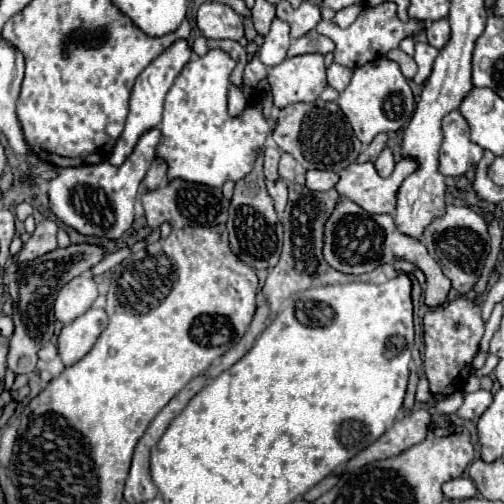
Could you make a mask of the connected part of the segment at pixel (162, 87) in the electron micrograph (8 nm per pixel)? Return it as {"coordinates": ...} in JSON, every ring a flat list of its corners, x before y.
{"coordinates":[[176,40,164,54,160,54,136,80,134,84,134,90,132,90,132,96,130,96,130,114,126,118,126,128,120,136,120,140,116,142,116,148,112,150,112,156,110,156,110,162,114,166,120,166,134,150,136,142,140,140,142,134,146,134,148,130,156,128,162,120,162,104,164,104,164,98,172,86,172,82,176,80,176,76,180,74,180,70,184,68,184,64,188,64,188,60,192,58,192,50,188,46,186,40]]}

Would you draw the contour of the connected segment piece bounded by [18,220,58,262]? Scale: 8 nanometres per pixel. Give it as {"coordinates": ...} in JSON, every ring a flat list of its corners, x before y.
{"coordinates":[[44,220,36,226,36,232,28,238,28,242,18,252,18,262,28,262,38,256,44,256,46,252,52,252,58,248,56,244,56,232,58,226,52,220]]}

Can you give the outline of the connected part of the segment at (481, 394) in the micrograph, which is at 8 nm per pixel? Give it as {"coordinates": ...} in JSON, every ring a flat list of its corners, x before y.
{"coordinates":[[478,390,478,392,462,392,462,394,464,394,464,404,460,406,458,416,464,420,476,422,492,404,492,392]]}

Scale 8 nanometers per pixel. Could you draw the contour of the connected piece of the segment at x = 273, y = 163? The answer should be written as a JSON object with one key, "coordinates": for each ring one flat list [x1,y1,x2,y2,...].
{"coordinates":[[266,148,264,152,264,176,268,180,278,180,278,160,280,160,280,152,276,148]]}

